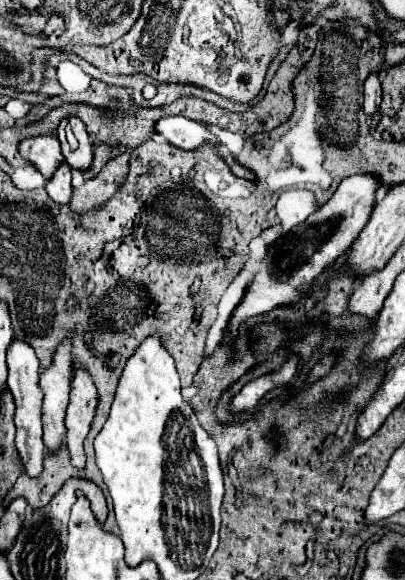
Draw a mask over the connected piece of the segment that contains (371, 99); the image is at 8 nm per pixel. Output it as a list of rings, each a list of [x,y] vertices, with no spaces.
[[[371,72],[365,80],[365,112],[373,114],[381,104],[381,80],[379,72]]]

